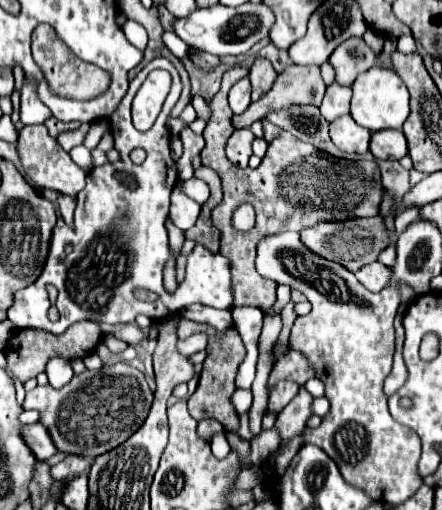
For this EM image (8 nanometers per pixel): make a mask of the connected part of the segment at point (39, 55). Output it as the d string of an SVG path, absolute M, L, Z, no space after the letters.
M41 24L35 28L33 32L33 58L39 64L39 68L43 70L43 76L51 88L53 94L57 96L65 96L65 98L73 98L73 100L93 100L97 96L101 96L109 84L111 84L111 74L101 70L95 64L87 64L77 60L67 46L55 36L55 30L47 24Z

